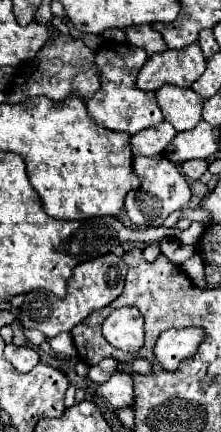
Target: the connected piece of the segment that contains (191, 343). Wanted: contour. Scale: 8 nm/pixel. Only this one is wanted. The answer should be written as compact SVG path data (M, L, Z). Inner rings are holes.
M198 327L170 328L160 334L154 356L162 364L164 370L178 370L184 360L190 358L204 340L204 330Z

